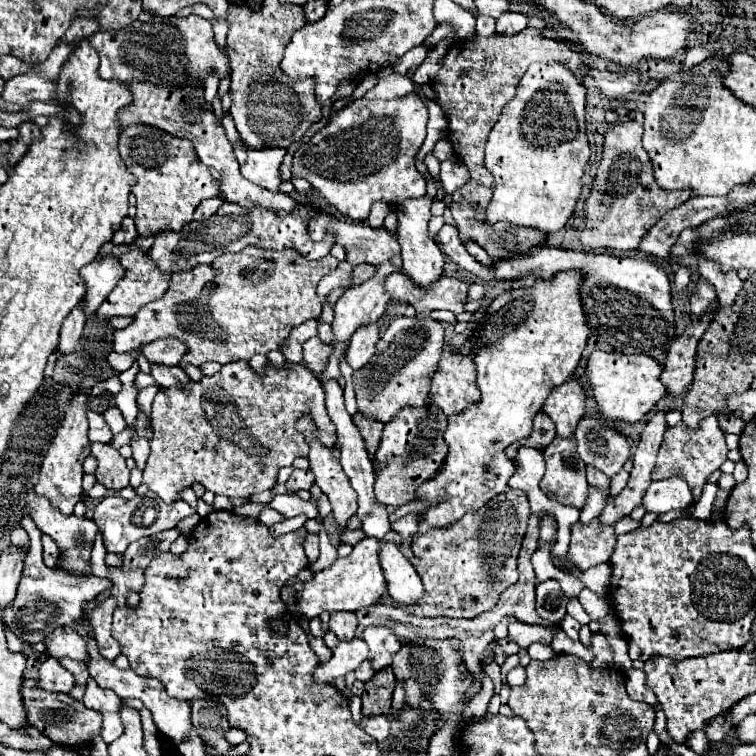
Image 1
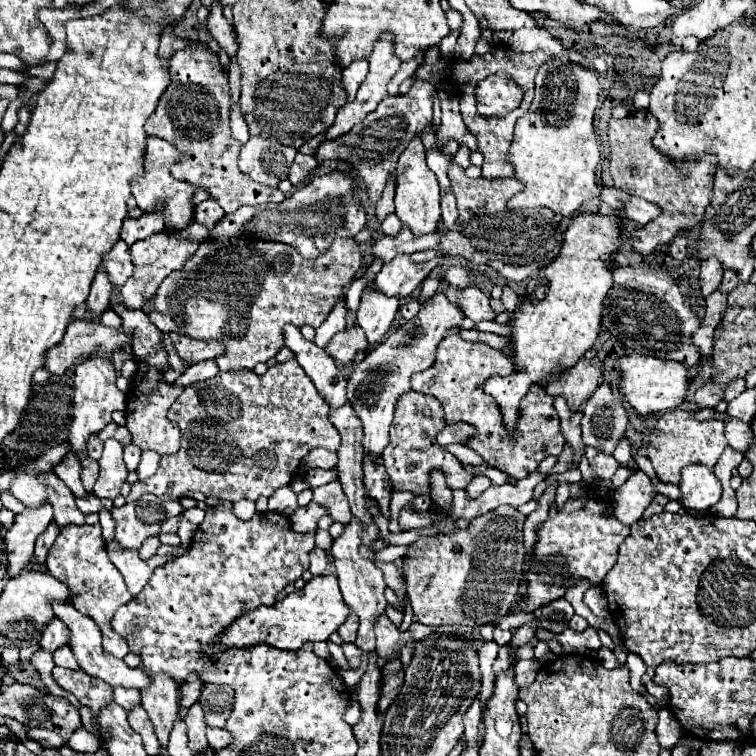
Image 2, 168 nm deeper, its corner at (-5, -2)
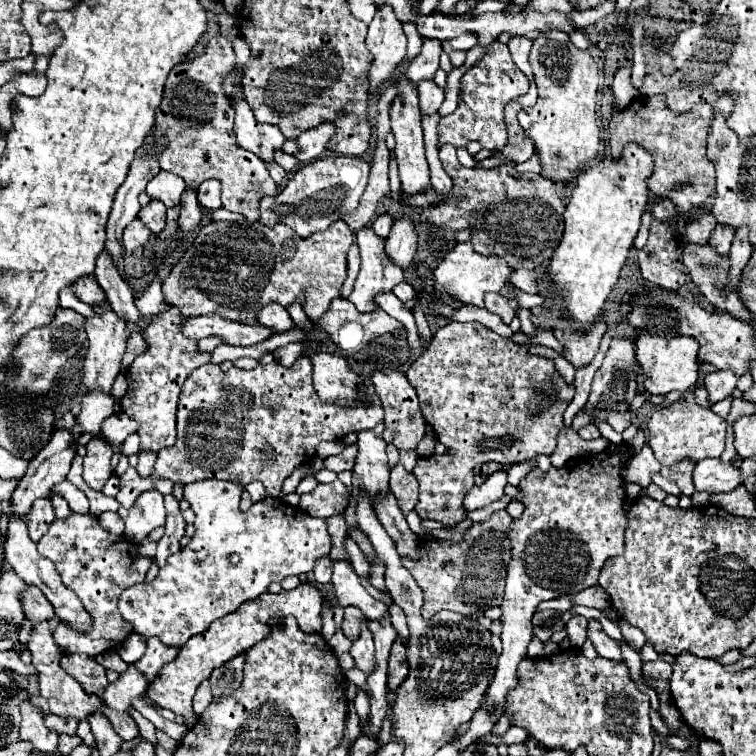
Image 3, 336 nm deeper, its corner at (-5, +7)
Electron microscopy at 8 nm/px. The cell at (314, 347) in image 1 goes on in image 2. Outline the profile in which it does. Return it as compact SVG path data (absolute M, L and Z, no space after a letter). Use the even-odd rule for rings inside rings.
M354 325L354 327L346 327L344 331L336 333L328 347L326 347L326 353L336 359L338 363L346 365L350 361L354 361L356 353L358 351L368 351L368 341L366 341L366 335L362 331L362 327Z

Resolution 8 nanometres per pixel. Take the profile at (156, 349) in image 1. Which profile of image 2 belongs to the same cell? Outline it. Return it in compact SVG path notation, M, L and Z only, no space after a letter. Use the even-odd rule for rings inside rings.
M172 333L170 337L178 355L190 363L214 359L224 353L224 343L220 341L200 341L200 339L190 339L188 335L180 335L180 333Z

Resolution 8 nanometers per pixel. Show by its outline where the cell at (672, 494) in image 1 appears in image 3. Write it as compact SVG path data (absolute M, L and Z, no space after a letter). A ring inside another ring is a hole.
M704 458L694 466L694 486L696 492L720 494L730 492L742 484L740 470L730 462L722 462L720 458Z

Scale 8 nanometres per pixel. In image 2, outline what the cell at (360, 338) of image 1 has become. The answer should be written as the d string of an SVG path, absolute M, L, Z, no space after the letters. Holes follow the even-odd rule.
M370 279L362 291L360 307L356 311L358 325L364 329L370 347L374 347L374 343L378 343L382 335L390 329L398 313L396 309L398 309L398 297L386 297L374 287L374 279Z

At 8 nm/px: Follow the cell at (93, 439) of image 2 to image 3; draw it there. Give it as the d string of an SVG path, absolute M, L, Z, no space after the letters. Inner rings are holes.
M88 392L82 398L82 412L78 416L78 424L82 432L100 434L100 424L114 412L114 398L104 392Z

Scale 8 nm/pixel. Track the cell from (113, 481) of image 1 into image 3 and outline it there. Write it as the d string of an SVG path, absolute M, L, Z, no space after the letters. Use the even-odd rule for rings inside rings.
M92 436L86 444L86 450L88 452L84 456L84 482L94 490L102 490L112 476L110 460L114 456L114 450L102 436Z

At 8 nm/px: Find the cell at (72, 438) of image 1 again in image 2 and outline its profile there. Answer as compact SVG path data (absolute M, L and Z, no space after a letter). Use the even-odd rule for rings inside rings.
M92 353L74 369L74 419L70 427L70 445L72 453L86 451L86 439L92 433L98 433L112 421L112 411L126 409L126 395L116 387L116 369L110 355Z

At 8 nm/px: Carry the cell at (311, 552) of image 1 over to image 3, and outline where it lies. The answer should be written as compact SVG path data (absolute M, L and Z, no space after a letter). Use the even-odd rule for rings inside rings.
M322 556L318 558L318 562L314 564L314 576L316 576L316 582L320 584L328 584L332 578L332 560L328 556Z

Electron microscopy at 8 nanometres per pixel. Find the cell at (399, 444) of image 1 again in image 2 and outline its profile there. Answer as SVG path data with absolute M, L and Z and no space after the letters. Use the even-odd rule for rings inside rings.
M408 391L406 395L398 397L396 409L394 409L394 421L390 427L390 443L382 453L386 473L390 475L392 485L396 489L408 489L414 495L428 493L430 491L428 479L430 479L432 469L440 469L446 475L446 481L450 483L452 489L464 489L474 479L474 475L468 473L454 455L442 451L442 447L436 443L436 435L444 427L446 425L442 419L442 407L438 399L434 399L432 395Z

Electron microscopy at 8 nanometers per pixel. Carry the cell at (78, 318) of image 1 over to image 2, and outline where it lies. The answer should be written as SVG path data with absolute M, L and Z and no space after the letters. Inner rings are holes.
M100 265L100 267L98 267L98 273L96 273L94 281L92 281L90 295L88 295L88 299L86 299L88 315L90 315L92 319L100 317L100 315L108 309L110 297L112 297L112 283L110 283L110 279L108 279L106 269Z

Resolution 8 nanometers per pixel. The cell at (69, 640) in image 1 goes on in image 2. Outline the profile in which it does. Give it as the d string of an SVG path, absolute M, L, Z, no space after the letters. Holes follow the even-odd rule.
M52 619L52 621L42 629L40 645L42 645L46 651L56 651L58 647L66 645L68 635L70 635L70 631L66 631L66 625L64 625L60 619Z

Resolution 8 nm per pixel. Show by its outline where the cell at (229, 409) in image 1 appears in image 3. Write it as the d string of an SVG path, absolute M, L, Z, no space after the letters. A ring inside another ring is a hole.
M300 356L292 366L280 366L276 362L272 364L258 364L254 370L242 370L242 368L230 368L228 372L222 372L220 366L204 364L198 370L194 370L182 388L180 402L178 402L178 440L174 446L164 448L158 452L158 460L154 464L154 470L148 478L142 478L136 468L128 468L120 476L120 492L116 500L130 508L140 492L150 490L160 478L168 478L172 482L198 482L206 478L220 478L230 480L244 488L248 482L258 480L264 484L266 494L272 498L282 496L282 482L292 474L292 470L304 462L308 462L316 446L324 440L340 440L350 432L360 432L366 428L374 428L378 422L382 422L382 406L378 402L378 396L370 392L366 398L370 398L370 406L364 406L360 402L360 396L356 398L356 404L350 410L340 410L334 404L322 402L314 390L312 384L312 366L310 358Z

